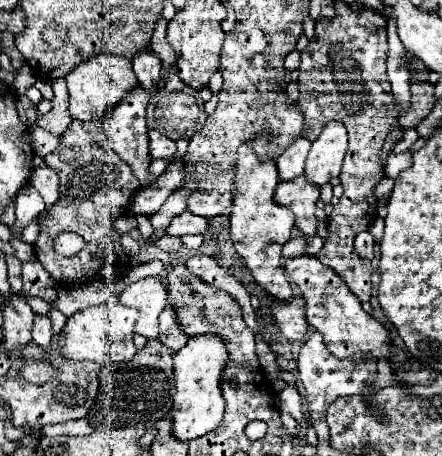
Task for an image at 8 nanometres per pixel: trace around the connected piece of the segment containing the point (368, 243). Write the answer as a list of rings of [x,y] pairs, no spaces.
[[[362,231],[356,239],[354,239],[354,249],[358,253],[360,259],[372,261],[374,259],[374,237],[368,231]]]

